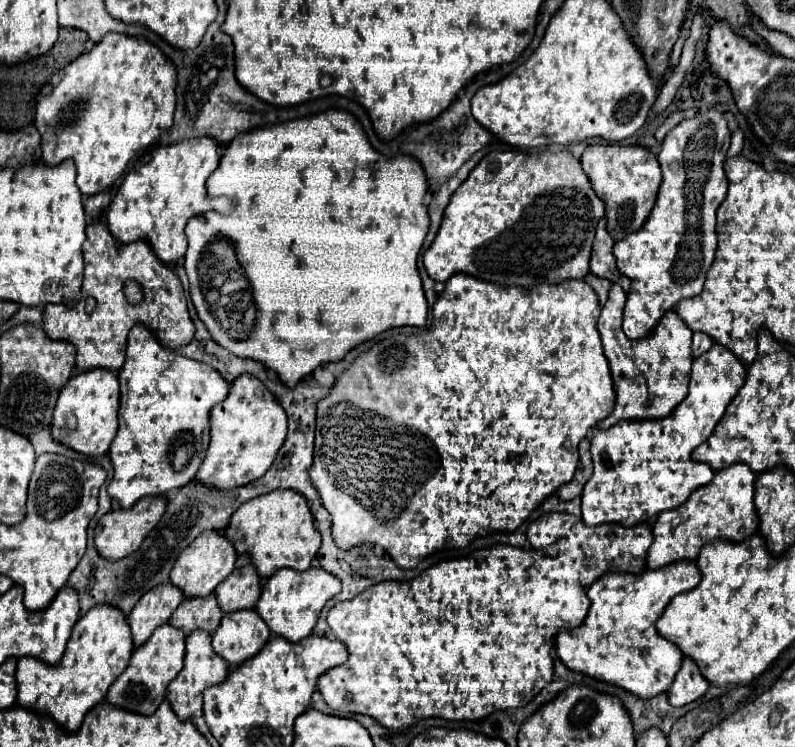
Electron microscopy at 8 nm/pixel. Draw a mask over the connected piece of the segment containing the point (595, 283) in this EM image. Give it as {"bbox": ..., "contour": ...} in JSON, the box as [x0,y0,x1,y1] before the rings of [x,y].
{"bbox":[585,273,611,305],"contour":[[[589,273],[589,275],[585,277],[585,281],[595,289],[595,293],[599,295],[599,303],[603,305],[603,303],[607,301],[607,293],[609,293],[611,281],[607,281],[607,279],[603,279],[603,277],[597,277],[597,275],[593,275],[593,273]]]}

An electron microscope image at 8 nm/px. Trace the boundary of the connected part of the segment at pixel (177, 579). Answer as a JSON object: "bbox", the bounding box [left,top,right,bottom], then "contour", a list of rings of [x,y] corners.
{"bbox":[171,531,237,597],"contour":[[[207,531],[201,533],[175,561],[171,569],[171,583],[181,587],[187,597],[205,597],[235,569],[237,549],[231,539],[225,537],[225,531]]]}

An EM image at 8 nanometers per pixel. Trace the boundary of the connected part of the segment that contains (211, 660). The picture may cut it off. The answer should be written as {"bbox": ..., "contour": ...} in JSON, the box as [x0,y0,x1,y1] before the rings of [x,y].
{"bbox":[167,633,229,721],"contour":[[[191,633],[187,637],[187,653],[185,653],[185,665],[183,669],[177,673],[175,681],[171,681],[169,689],[167,689],[167,699],[175,711],[175,715],[185,721],[191,719],[195,713],[201,711],[203,707],[203,691],[211,685],[223,683],[223,679],[227,679],[227,671],[229,665],[227,661],[223,661],[221,657],[217,657],[217,653],[211,649],[211,633]]]}

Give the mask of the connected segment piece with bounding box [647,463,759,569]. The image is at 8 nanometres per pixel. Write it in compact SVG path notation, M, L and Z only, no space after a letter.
M743 463L729 465L727 469L717 471L711 483L695 489L679 509L659 513L653 525L655 541L647 553L647 567L659 569L679 559L697 559L699 549L715 539L743 541L755 535L759 529L759 515L755 513L753 503L755 477L757 475Z

